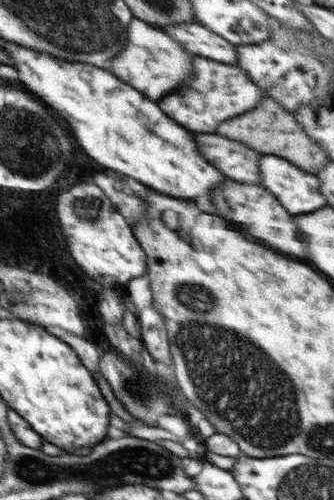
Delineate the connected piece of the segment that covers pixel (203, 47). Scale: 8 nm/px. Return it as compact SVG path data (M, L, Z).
M198 21L172 25L162 30L182 43L182 46L188 47L186 50L195 56L227 64L238 62L238 45L230 43L230 40L199 24Z

